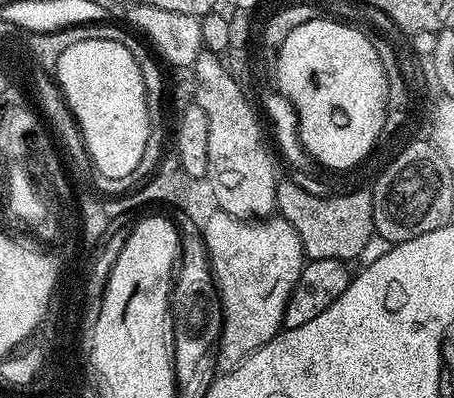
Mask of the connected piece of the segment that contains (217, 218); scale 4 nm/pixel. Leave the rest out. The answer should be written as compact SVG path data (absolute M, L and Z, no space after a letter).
M220 210L214 213L209 221L204 221L203 231L213 278L221 294L221 339L215 349L215 368L218 373L224 374L239 366L247 354L259 350L282 331L287 298L291 298L291 290L295 282L299 282L301 267L307 263L307 257L301 248L299 234L295 234L293 227L283 219L266 218L260 222L250 222Z

